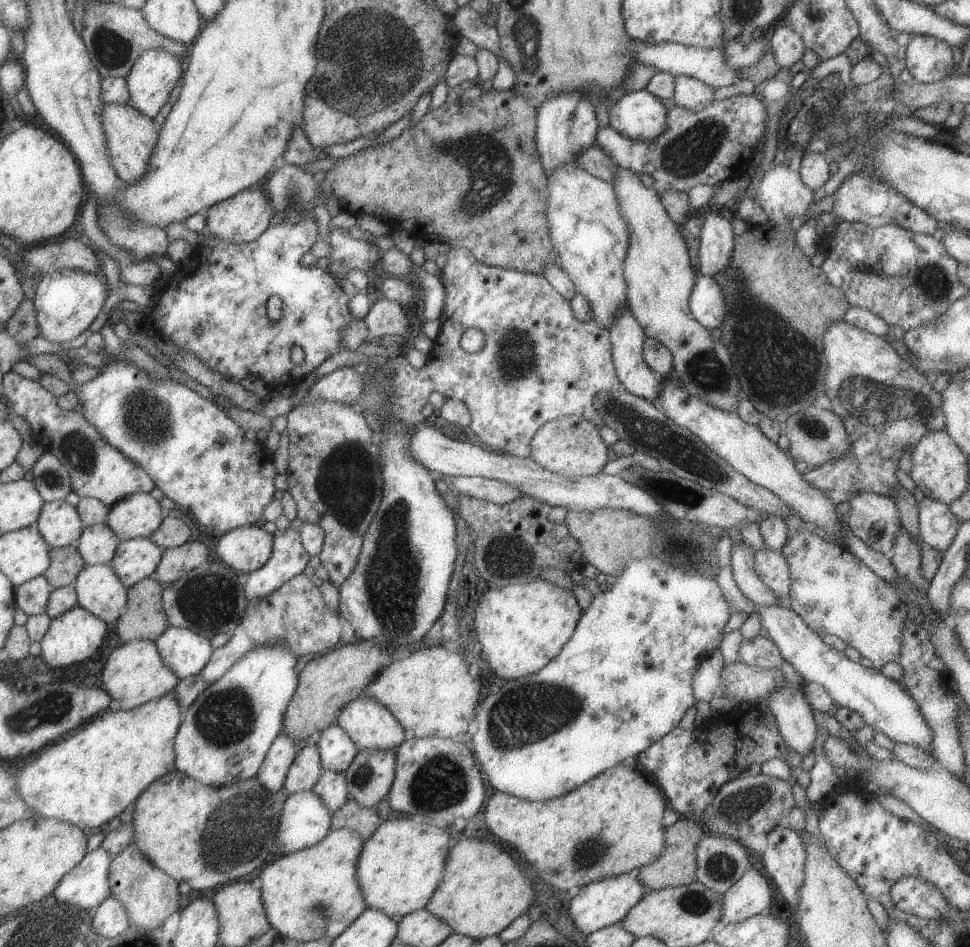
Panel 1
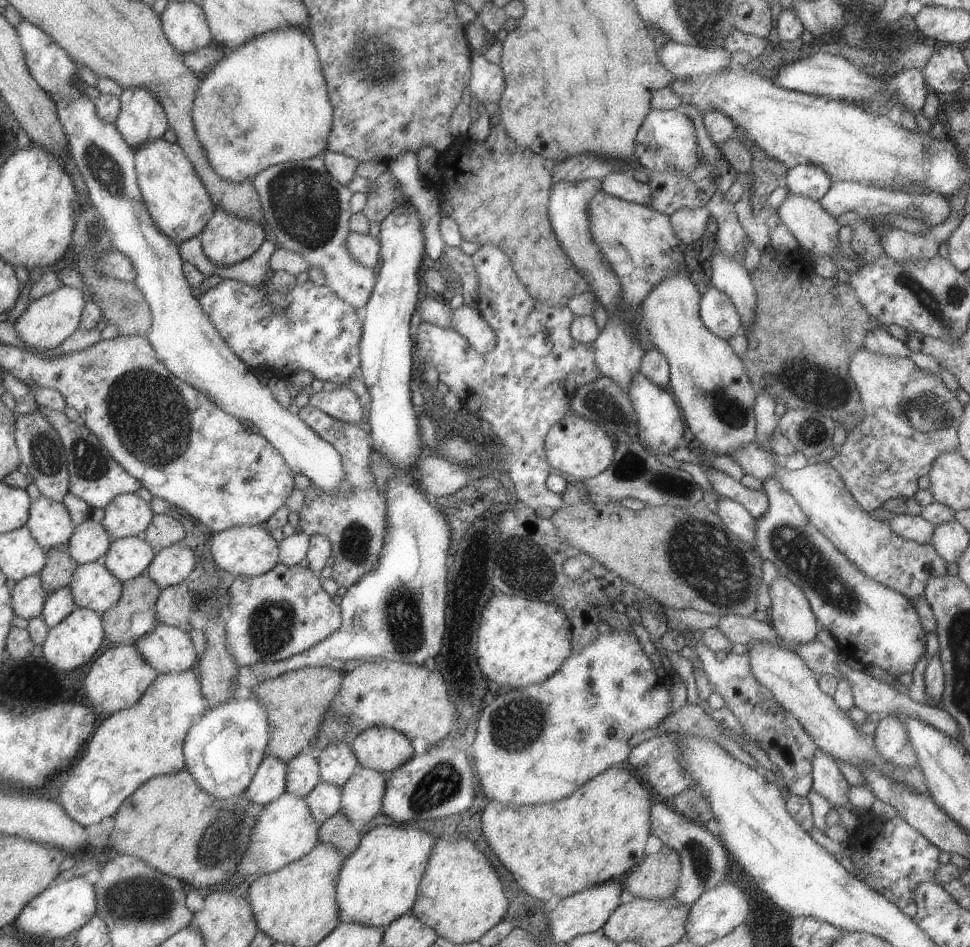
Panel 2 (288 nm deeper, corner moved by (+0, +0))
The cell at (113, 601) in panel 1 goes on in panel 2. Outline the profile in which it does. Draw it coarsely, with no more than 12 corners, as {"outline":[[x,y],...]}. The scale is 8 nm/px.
{"outline":[[103,562],[77,566],[69,588],[77,608],[99,614],[123,594]]}

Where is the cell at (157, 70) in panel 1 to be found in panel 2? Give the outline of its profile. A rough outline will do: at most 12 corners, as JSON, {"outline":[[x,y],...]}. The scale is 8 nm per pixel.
{"outline":[[125,88],[115,126],[133,150],[163,138],[169,120],[153,92]]}

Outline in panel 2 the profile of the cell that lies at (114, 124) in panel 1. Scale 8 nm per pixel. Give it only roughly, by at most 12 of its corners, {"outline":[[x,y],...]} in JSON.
{"outline":[[179,144],[133,150],[137,184],[171,240],[201,236],[215,206]]}

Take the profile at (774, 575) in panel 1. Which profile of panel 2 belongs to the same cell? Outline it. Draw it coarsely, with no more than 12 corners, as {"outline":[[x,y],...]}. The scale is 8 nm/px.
{"outline":[[769,584],[771,626],[789,644],[813,642],[819,626],[801,588]]}

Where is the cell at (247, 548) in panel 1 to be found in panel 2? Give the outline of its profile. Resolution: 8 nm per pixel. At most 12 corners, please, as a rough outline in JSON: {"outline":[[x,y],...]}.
{"outline":[[265,526],[213,534],[217,570],[263,576],[279,564]]}

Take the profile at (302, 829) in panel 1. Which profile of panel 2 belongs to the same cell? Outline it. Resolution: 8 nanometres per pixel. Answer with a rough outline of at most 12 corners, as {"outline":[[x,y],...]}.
{"outline":[[283,792],[259,814],[237,874],[265,876],[307,856],[319,824]]}

